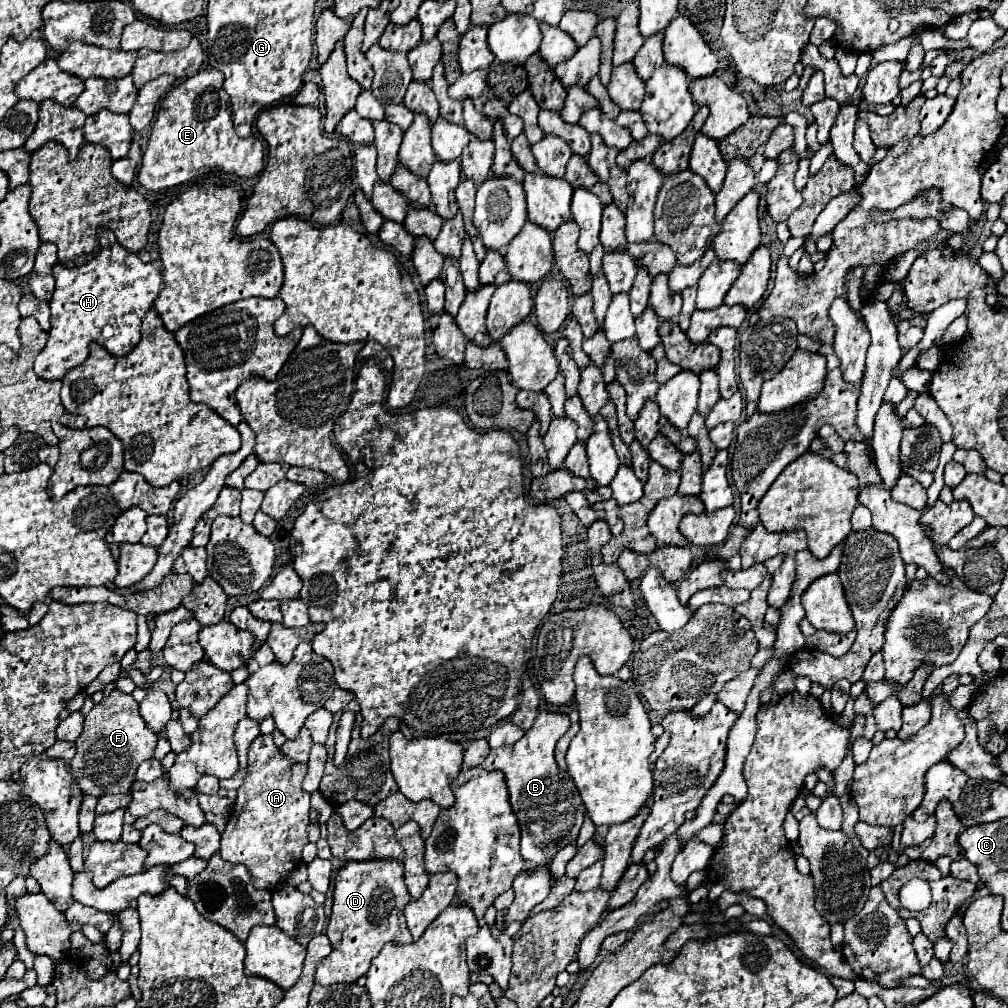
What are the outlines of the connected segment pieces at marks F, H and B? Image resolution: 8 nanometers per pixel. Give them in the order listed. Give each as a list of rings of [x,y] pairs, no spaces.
[[[114,689],[112,695],[102,699],[98,705],[94,705],[94,709],[84,719],[84,731],[76,739],[76,755],[70,763],[72,775],[84,795],[92,795],[92,797],[100,799],[108,793],[126,793],[134,783],[134,775],[136,775],[138,765],[154,755],[156,741],[158,741],[156,733],[142,721],[140,711],[138,711],[138,703],[132,699],[132,695],[124,695],[118,689]]]
[[[106,227],[98,231],[98,239],[100,239],[100,253],[96,253],[96,257],[86,265],[82,267],[66,267],[60,263],[54,265],[56,289],[50,301],[52,329],[48,333],[46,347],[40,351],[34,363],[34,373],[44,381],[56,381],[56,379],[60,381],[70,369],[82,365],[90,353],[88,345],[92,341],[98,341],[103,346],[107,339],[112,338],[112,351],[108,352],[114,357],[124,357],[126,353],[130,353],[130,349],[134,349],[134,345],[138,345],[140,341],[140,323],[160,293],[160,285],[162,285],[160,269],[156,269],[152,263],[142,263],[138,255],[126,251],[116,241],[114,233]]]
[[[540,711],[534,725],[524,733],[524,737],[518,743],[490,751],[490,755],[482,763],[482,769],[502,771],[504,777],[506,777],[506,785],[508,785],[508,793],[510,793],[510,805],[514,809],[514,815],[516,815],[518,825],[520,825],[520,835],[522,835],[520,853],[532,865],[548,865],[560,849],[564,849],[566,845],[572,845],[578,839],[580,827],[584,823],[586,811],[584,811],[584,803],[580,799],[580,793],[578,793],[572,777],[566,771],[562,771],[556,765],[556,759],[554,759],[556,741],[568,731],[568,727],[570,727],[570,721],[568,721],[566,715]]]

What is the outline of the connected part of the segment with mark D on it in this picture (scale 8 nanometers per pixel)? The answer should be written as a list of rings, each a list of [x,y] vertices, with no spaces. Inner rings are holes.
[[[350,861],[338,869],[334,879],[332,915],[326,927],[332,953],[316,965],[316,983],[356,983],[370,969],[370,961],[386,943],[408,945],[412,935],[402,913],[410,899],[404,883],[404,865],[400,861]]]

